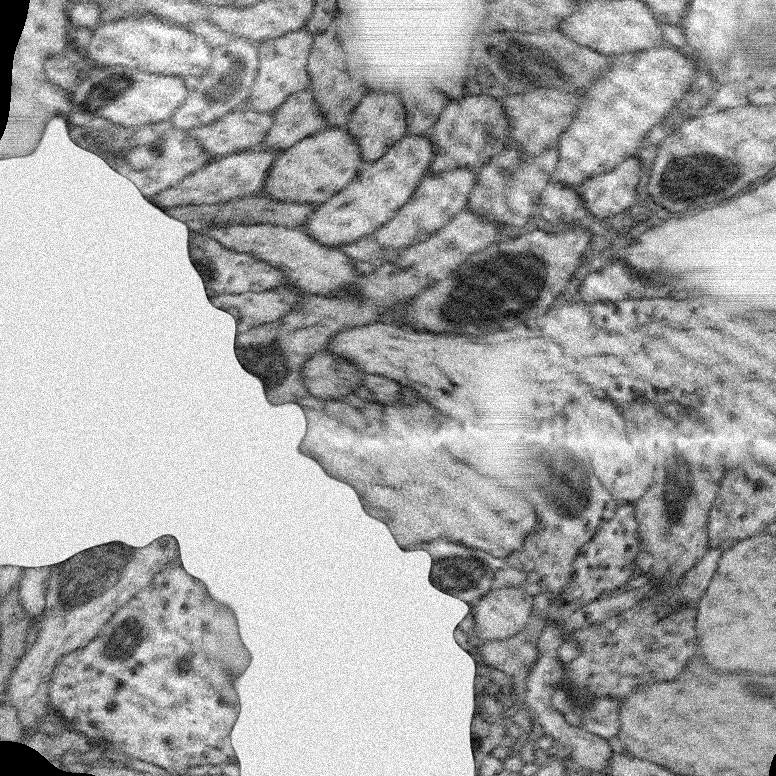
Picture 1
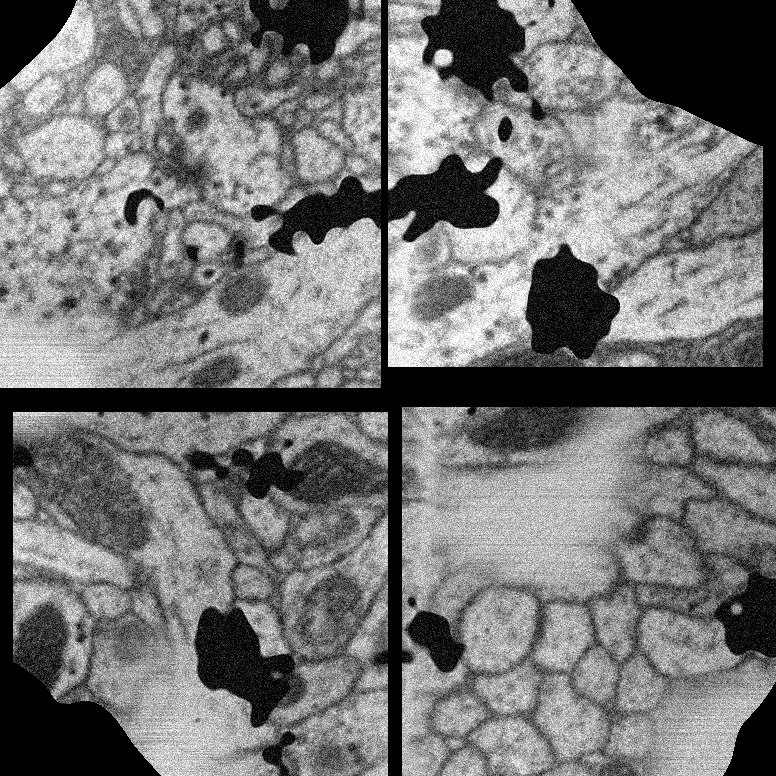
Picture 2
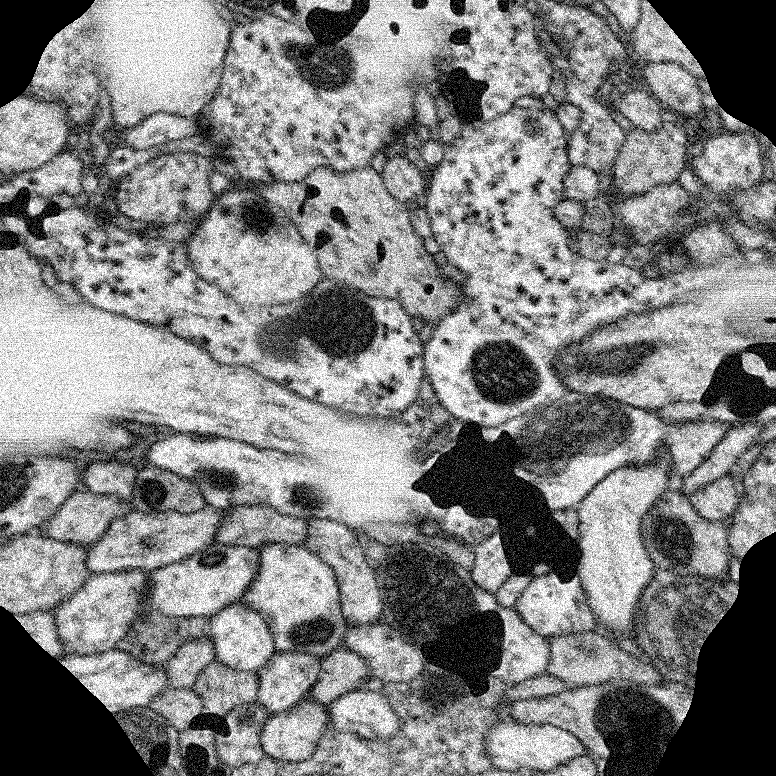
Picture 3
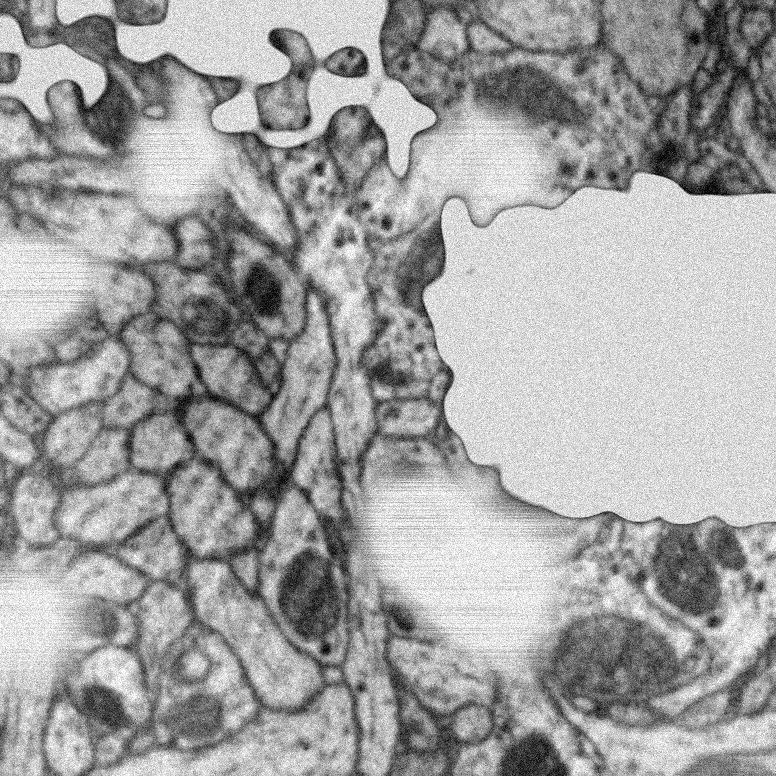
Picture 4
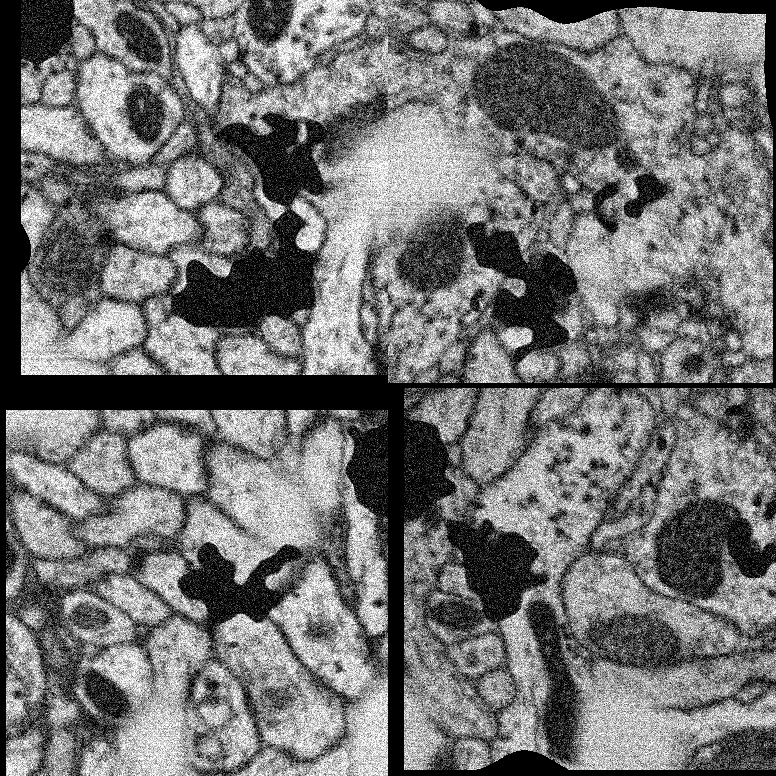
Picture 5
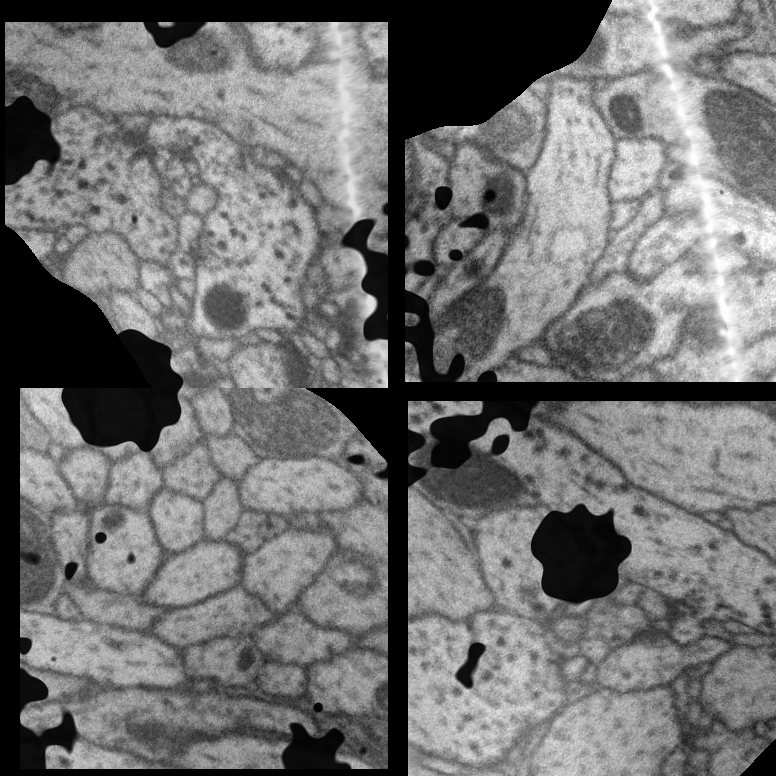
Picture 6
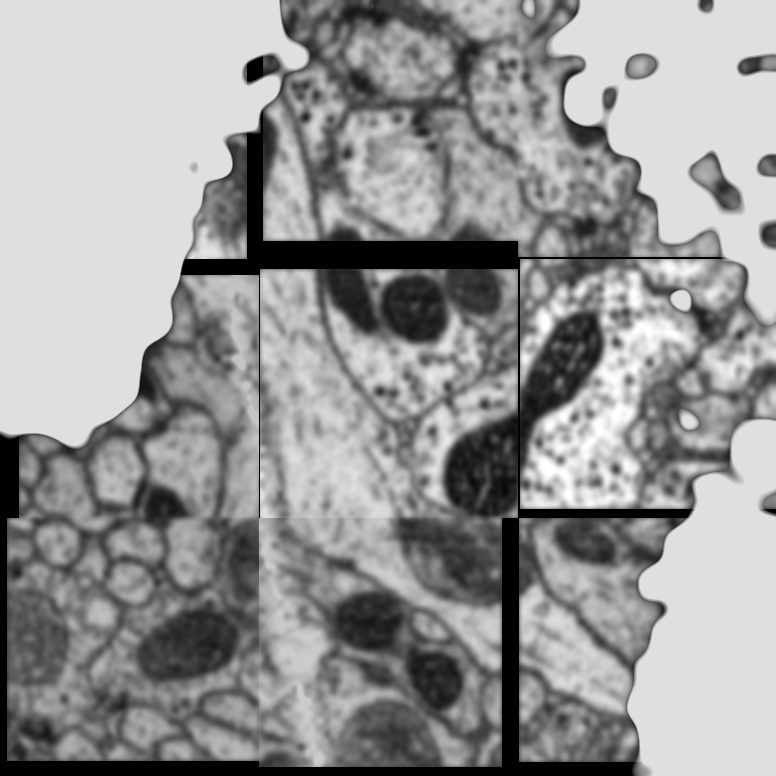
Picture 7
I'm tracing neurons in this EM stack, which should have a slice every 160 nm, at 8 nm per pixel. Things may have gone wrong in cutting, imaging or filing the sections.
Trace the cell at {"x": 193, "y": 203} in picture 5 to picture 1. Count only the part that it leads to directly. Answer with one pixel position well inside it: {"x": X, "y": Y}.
{"x": 609, "y": 195}

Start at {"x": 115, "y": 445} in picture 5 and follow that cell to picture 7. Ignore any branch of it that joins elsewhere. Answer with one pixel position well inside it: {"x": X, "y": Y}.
{"x": 64, "y": 491}

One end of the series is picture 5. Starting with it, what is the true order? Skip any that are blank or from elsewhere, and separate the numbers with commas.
5, 4, 1, 2, 6, 3, 7

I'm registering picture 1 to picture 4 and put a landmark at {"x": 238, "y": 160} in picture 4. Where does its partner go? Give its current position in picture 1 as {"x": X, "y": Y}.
{"x": 624, "y": 284}

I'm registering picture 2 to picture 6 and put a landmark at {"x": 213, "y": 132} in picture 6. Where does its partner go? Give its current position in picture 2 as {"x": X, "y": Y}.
{"x": 204, "y": 295}

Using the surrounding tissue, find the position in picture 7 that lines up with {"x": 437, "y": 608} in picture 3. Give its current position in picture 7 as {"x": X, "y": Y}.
{"x": 254, "y": 573}

